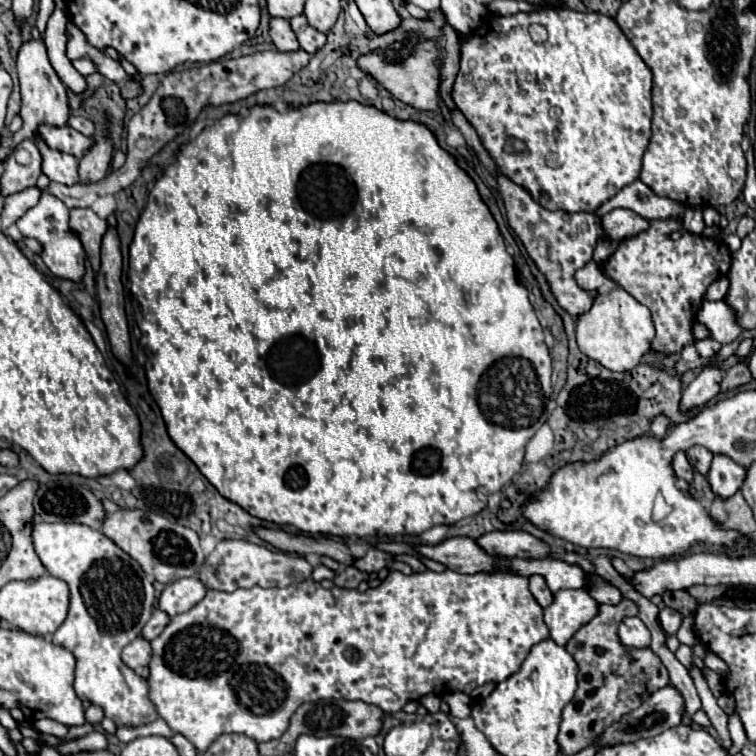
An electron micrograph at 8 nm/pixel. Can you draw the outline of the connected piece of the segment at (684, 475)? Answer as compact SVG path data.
M676 452L676 456L672 458L672 468L674 468L674 474L676 478L680 480L686 480L688 484L692 484L692 474L694 474L694 468L690 466L688 458L684 452Z

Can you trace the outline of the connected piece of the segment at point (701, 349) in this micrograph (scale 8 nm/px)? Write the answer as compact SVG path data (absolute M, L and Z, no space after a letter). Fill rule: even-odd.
M706 338L706 340L698 340L696 342L696 350L702 358L714 358L718 352L720 352L722 344L720 342L714 342L714 338Z

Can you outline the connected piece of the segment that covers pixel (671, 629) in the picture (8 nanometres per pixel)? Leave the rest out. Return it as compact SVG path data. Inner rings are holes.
M664 608L664 610L660 612L658 620L660 620L662 630L664 630L666 634L670 634L670 636L676 634L678 628L682 626L682 614L678 614L678 612L672 610L672 608Z

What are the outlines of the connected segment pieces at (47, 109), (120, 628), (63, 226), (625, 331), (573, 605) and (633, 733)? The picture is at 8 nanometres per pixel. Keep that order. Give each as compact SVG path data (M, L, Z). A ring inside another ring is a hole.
M30 40L24 42L18 52L18 76L20 76L20 88L22 88L22 106L20 116L24 118L24 126L14 134L14 142L20 144L22 140L30 138L34 130L38 130L40 124L46 126L66 126L70 118L70 104L68 104L68 90L56 76L54 68L48 62L48 54L44 48L44 42Z
M40 522L32 528L32 540L46 570L70 588L70 610L62 626L52 634L52 642L68 648L76 656L74 690L78 698L100 706L120 726L140 726L156 720L158 714L148 700L146 680L120 662L122 648L138 638L152 614L152 580L110 538L84 524Z
M42 192L42 198L40 202L28 210L18 222L16 222L18 230L28 236L28 238L36 238L40 244L42 244L42 252L40 252L40 258L42 262L48 266L48 270L56 276L56 278L62 278L62 280L70 280L70 282L80 282L86 274L86 266L84 266L84 260L86 260L86 254L84 254L84 248L82 248L82 242L80 238L70 230L68 226L68 210L64 206L62 200L54 198L50 192Z
M594 260L576 272L576 282L580 288L584 288L594 296L594 306L590 308L590 312L580 316L576 322L578 348L588 358L600 362L608 370L614 372L634 370L634 366L638 366L642 356L650 350L650 340L654 338L654 324L650 318L650 310L638 304L616 282L606 278Z
M558 590L554 602L544 608L544 622L550 630L550 638L566 646L566 642L596 614L598 602L588 590Z
M666 686L658 692L654 692L646 702L642 702L642 706L638 706L636 710L632 710L630 714L624 714L618 722L612 722L598 738L592 746L596 748L604 748L604 746L612 746L612 744L622 744L622 742L636 742L640 738L652 738L668 728L674 728L682 722L682 710L684 710L684 698L682 694L672 688Z

